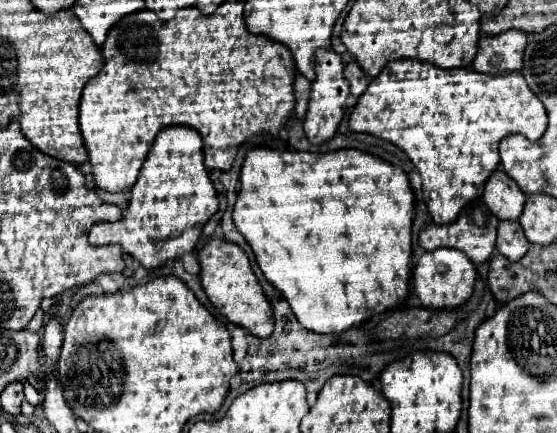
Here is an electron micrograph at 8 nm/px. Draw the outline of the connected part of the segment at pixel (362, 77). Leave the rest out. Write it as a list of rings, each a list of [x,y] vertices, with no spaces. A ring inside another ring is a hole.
[[[356,62],[346,64],[344,76],[346,76],[346,78],[348,78],[348,82],[350,82],[350,92],[352,92],[352,96],[354,96],[354,98],[358,98],[358,96],[368,88],[368,84],[372,82],[372,78],[370,78],[368,74],[364,74],[364,72],[362,72],[362,68],[360,68]]]

